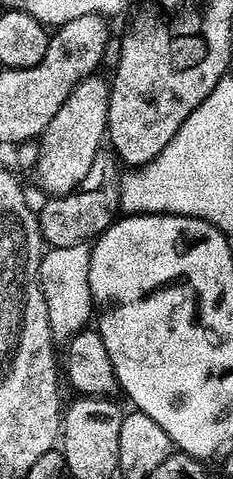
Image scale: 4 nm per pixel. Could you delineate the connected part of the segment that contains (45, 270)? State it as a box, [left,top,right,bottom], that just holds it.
[40,244,94,341]

